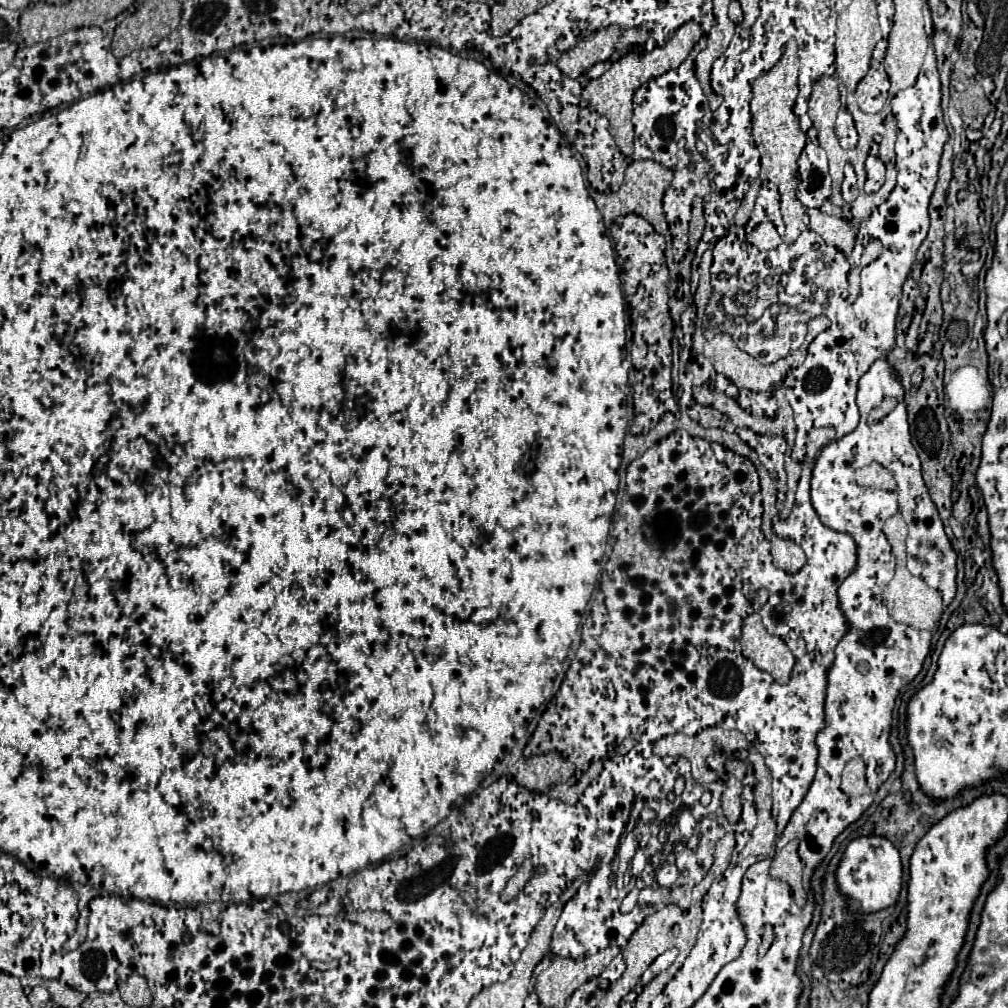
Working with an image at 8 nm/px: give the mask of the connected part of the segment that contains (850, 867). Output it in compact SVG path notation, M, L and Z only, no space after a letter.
M861 837L851 841L837 869L837 885L849 899L851 911L873 913L895 905L901 891L899 851L887 839L879 837Z

